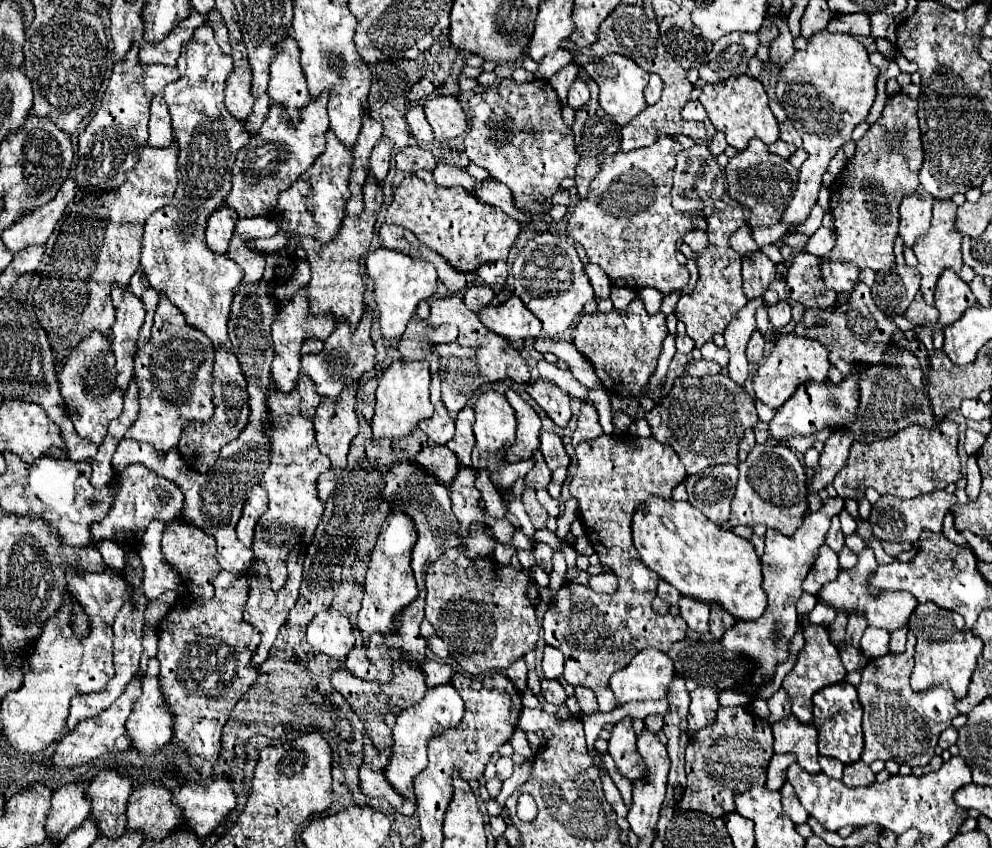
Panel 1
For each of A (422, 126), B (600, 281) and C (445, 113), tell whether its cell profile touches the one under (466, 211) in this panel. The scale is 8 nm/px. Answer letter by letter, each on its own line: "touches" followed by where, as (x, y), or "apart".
A: apart
B: apart
C: apart

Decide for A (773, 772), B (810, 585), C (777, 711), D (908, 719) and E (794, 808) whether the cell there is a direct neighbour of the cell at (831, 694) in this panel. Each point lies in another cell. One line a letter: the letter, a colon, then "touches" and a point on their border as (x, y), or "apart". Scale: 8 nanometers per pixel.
A: apart
B: apart
C: apart
D: touches (861, 721)
E: apart

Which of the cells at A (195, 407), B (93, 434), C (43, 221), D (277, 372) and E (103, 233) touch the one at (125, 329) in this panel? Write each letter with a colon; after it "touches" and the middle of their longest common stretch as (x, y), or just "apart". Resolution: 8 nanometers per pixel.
A: touches (133, 363)
B: touches (114, 366)
C: apart
D: apart
E: touches (113, 306)

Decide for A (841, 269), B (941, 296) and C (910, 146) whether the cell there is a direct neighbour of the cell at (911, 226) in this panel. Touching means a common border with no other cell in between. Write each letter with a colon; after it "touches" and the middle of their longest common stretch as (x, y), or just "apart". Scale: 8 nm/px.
A: apart
B: apart
C: touches (899, 206)

